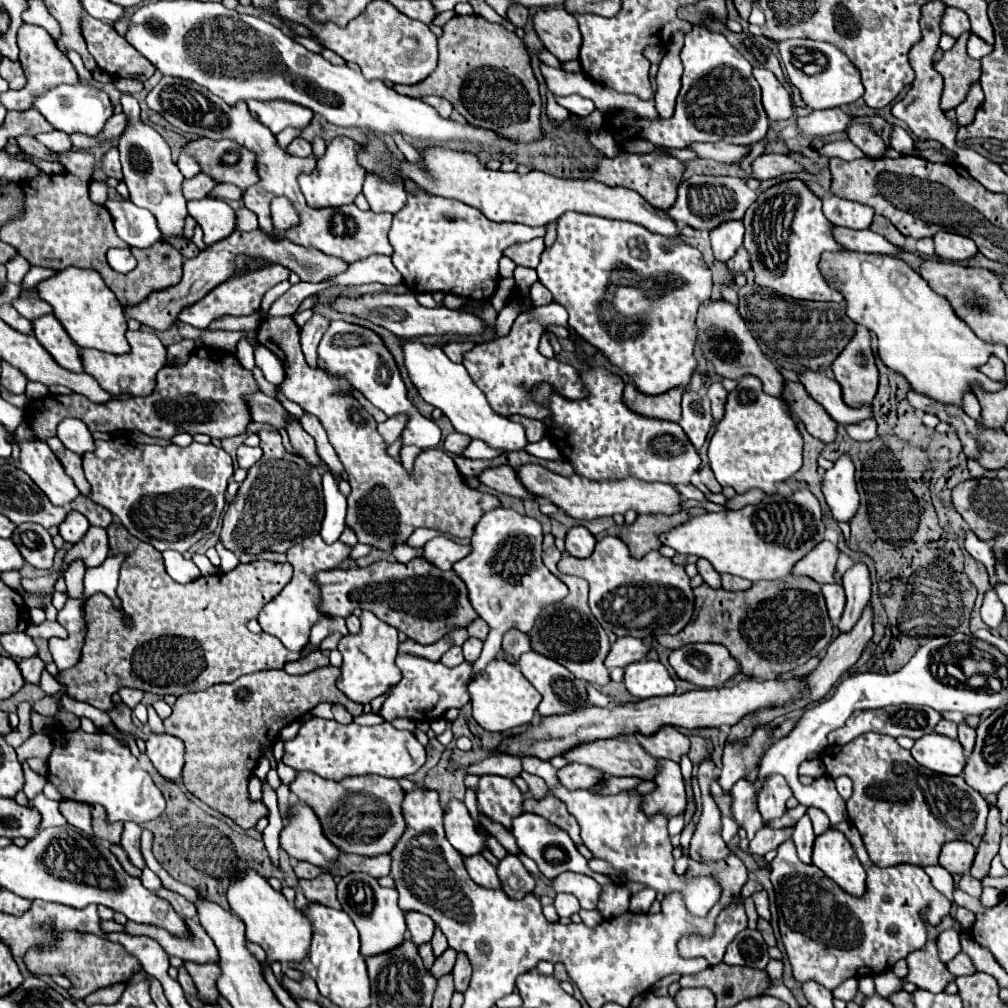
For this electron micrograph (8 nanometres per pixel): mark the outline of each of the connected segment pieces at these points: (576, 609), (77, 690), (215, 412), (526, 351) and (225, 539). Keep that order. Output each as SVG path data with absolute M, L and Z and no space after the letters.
M561 576L561 580L565 580L565 584L569 586L569 596L561 604L553 604L553 608L547 608L541 614L541 620L537 620L537 624L529 634L531 648L557 660L581 680L587 680L595 686L607 686L611 678L609 678L609 668L603 664L611 644L601 624L597 624L597 620L591 616L587 604L587 584L585 580L575 576Z
M109 526L109 540L111 550L125 552L127 558L121 564L121 580L117 586L117 596L123 602L125 614L131 616L133 624L125 626L121 622L121 612L113 608L113 602L105 594L95 594L87 598L83 610L85 610L85 622L87 622L87 638L83 646L83 654L77 666L61 672L57 680L61 684L67 684L67 694L75 700L89 702L91 706L107 712L113 708L111 696L121 686L147 690L159 696L173 694L181 696L185 692L197 692L207 690L211 684L217 682L235 682L243 674L253 674L261 670L273 670L283 668L285 662L297 660L297 652L289 652L277 638L269 634L251 634L247 623L256 619L265 606L267 600L275 596L275 592L281 592L283 586L291 580L291 566L287 562L275 564L275 562L239 562L231 572L225 574L213 574L213 576L201 576L189 584L175 582L163 564L161 552L155 550L151 544L137 540L131 536L123 526Z
M199 346L189 354L185 364L165 366L157 374L157 390L147 398L123 398L95 404L81 394L45 396L45 400L31 402L27 408L33 432L39 440L55 436L55 428L63 418L79 418L91 432L139 430L149 436L171 440L179 432L207 434L211 438L231 438L247 432L251 424L251 410L245 396L259 392L259 384L251 370L245 370L235 354L227 350Z
M551 302L543 308L533 306L529 312L519 314L519 318L515 320L515 324L511 326L511 332L507 336L485 342L485 344L477 344L473 350L469 350L463 356L463 366L467 368L473 382L483 390L491 408L497 414L531 416L531 418L543 420L545 426L549 426L549 412L545 412L545 408L541 408L541 404L533 404L533 400L529 400L529 392L525 392L525 388L529 388L529 384L549 382L549 384L557 386L561 394L565 394L573 400L585 396L585 388L573 366L561 364L555 358L545 358L537 350L541 336L547 332L547 326L551 326L551 324L569 328L568 313L565 308L561 308L555 302Z
M261 430L263 458L249 468L245 482L223 518L221 542L235 554L259 554L263 550L285 552L305 536L317 534L323 520L321 472L285 450L277 430Z

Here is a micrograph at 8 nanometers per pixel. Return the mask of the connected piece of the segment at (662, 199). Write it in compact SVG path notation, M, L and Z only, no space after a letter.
M621 152L615 158L605 158L603 162L599 162L599 168L593 174L593 178L599 182L605 182L609 186L631 188L631 190L639 192L651 206L655 206L659 210L667 210L669 206L673 206L673 202L677 198L677 186L681 182L681 174L683 174L683 164L675 158L671 158L669 154L663 154L663 152L651 152L651 154Z

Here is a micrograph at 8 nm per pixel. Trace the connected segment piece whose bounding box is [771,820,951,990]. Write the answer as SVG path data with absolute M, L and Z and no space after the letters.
M843 820L834 828L851 841L867 872L865 896L847 894L833 880L825 878L817 866L803 864L791 840L777 848L777 856L771 862L771 884L775 888L781 942L793 968L793 976L797 982L813 978L829 990L835 990L843 980L857 974L867 976L885 972L911 950L921 948L927 940L927 930L919 918L923 906L933 904L933 924L939 924L951 910L949 900L933 888L921 866L895 864L877 868L869 860L857 828L849 820Z

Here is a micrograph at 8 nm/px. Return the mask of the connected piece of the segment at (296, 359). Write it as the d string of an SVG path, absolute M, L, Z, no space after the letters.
M267 316L257 328L257 342L283 360L285 380L281 392L321 420L331 446L345 466L351 484L347 526L355 530L359 542L389 550L393 544L403 544L421 526L469 538L483 512L501 506L499 498L469 488L453 458L438 448L422 451L415 459L413 472L405 472L399 462L387 456L387 446L377 432L373 416L367 414L357 398L345 394L351 390L349 380L345 376L331 376L321 366L309 366L299 336L301 328L295 324L295 316Z

